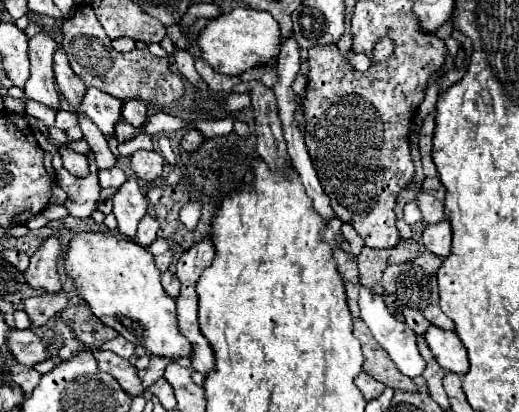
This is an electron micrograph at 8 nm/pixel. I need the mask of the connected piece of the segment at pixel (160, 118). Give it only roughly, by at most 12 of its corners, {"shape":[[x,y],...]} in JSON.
{"shape":[[159,112],[139,132],[153,136],[182,128],[183,120]]}

